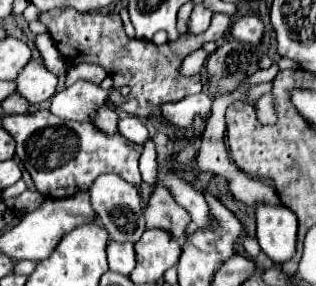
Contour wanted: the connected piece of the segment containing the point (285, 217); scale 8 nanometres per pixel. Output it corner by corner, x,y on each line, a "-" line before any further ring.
257,204
257,242
261,250
273,260
283,264
295,252
295,236
298,231
298,219
285,206

